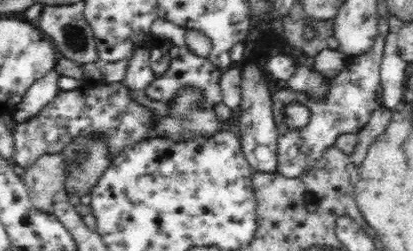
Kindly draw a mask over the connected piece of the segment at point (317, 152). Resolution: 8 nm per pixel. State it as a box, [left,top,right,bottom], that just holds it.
[271,17,389,178]

